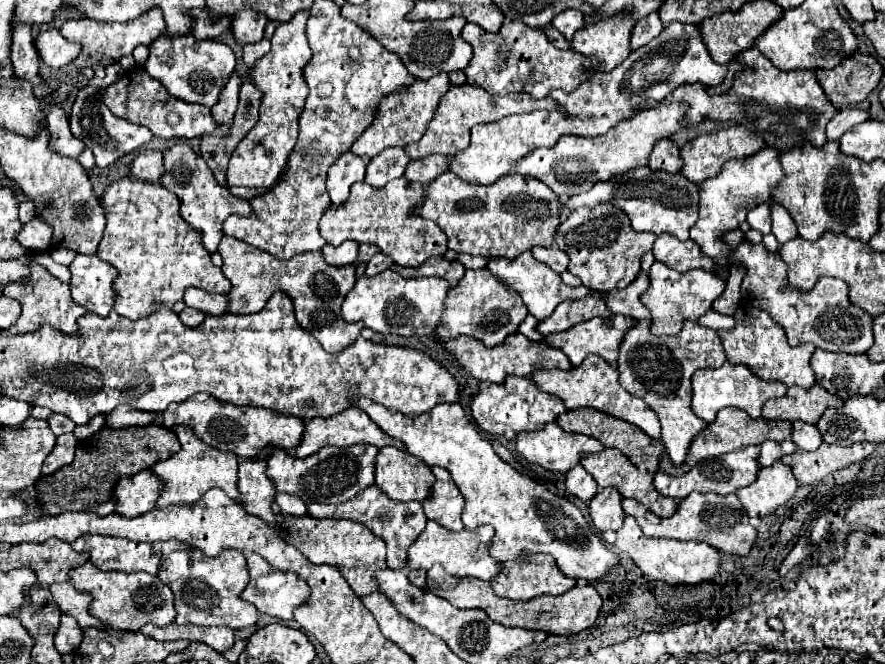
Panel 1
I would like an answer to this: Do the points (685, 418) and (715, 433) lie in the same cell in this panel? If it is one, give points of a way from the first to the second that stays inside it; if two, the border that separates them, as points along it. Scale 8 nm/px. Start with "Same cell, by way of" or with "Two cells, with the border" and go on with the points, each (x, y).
Two cells, with the border (666, 456), (675, 467), (682, 467), (683, 463), (687, 460), (693, 439), (701, 431), (704, 431), (709, 426), (709, 423)

